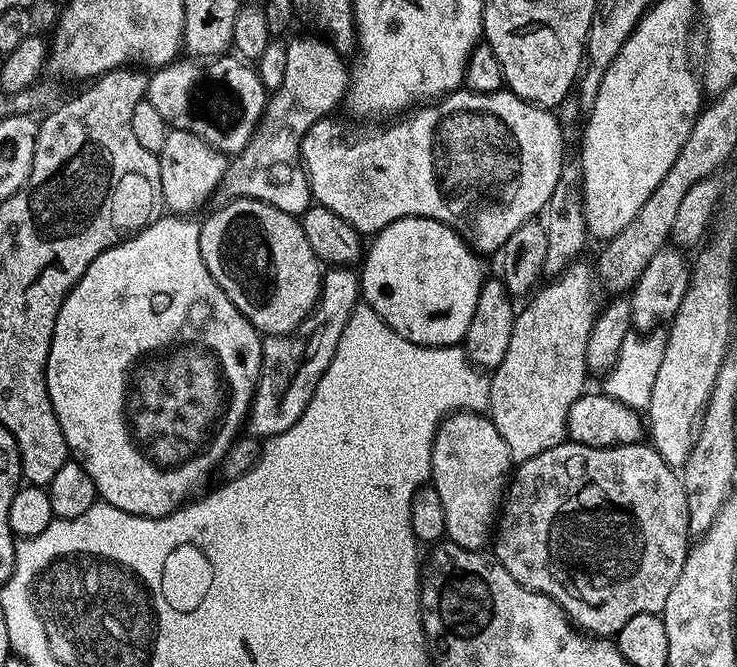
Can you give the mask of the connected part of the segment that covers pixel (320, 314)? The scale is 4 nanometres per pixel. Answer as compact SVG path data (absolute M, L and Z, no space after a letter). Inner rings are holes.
M332 266L323 273L316 308L287 336L264 336L260 377L252 395L246 428L257 438L271 438L290 430L312 401L314 390L336 353L342 330L361 299L360 277L351 267Z

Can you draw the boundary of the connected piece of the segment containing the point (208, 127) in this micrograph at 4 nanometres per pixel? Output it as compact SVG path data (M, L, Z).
M221 54L203 58L177 58L163 68L155 69L148 78L147 99L150 106L158 109L158 114L166 118L169 129L189 132L202 142L214 146L225 154L238 154L253 140L254 133L262 123L266 107L266 89L251 63L236 54Z

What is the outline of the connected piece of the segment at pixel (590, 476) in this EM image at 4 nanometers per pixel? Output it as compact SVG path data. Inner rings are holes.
M571 442L550 446L550 450L542 450L542 454L537 454L535 458L519 461L515 465L500 509L498 523L494 529L494 548L495 544L496 561L523 588L529 588L550 597L581 632L601 638L615 637L616 633L622 630L622 626L630 622L630 618L651 612L663 613L666 597L670 595L670 590L674 590L674 582L678 582L678 574L682 574L682 566L686 562L690 549L690 514L686 506L683 479L678 475L677 469L671 468L648 442L609 448L582 446Z

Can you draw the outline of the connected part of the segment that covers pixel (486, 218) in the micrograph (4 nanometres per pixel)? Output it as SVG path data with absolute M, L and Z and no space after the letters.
M457 90L449 92L446 96L441 96L435 102L425 103L423 106L417 107L411 114L401 115L383 126L356 127L360 128L347 128L346 125L339 124L336 118L325 118L319 120L314 126L310 126L310 130L306 130L306 134L300 139L300 163L304 165L304 172L308 175L308 185L312 191L313 201L319 207L338 214L338 218L350 222L350 226L354 226L356 231L361 234L381 232L383 228L390 226L390 222L398 222L398 218L410 218L411 216L434 218L438 222L450 226L477 254L499 253L506 238L510 238L510 234L514 234L514 230L518 230L518 226L522 226L527 220L539 217L543 213L546 202L550 202L550 194L554 194L554 186L558 186L558 178L566 163L566 157L564 157L566 132L560 127L555 111L526 102L507 90L490 94Z

